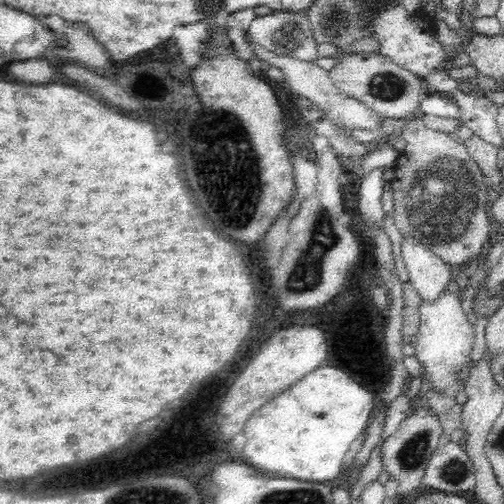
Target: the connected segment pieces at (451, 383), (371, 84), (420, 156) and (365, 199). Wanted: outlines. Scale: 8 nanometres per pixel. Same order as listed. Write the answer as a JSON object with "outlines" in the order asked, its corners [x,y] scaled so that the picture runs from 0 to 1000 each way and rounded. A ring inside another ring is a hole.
{"outlines":[[[[887,567],[855,597],[833,593],[831,645],[823,671],[823,706],[845,738],[853,742],[859,766],[877,784],[903,790],[905,780],[921,766],[907,760],[907,734],[929,718],[931,698],[942,677],[938,643],[917,609],[917,597],[901,567]]],[[[710,103],[706,107],[692,107],[690,111],[677,113],[677,117],[677,127],[653,143],[655,153],[659,155],[661,165],[698,196],[718,202],[738,222],[746,222],[750,228],[784,236],[804,234],[817,222],[831,222],[835,200],[845,188],[845,171],[841,163],[831,157],[827,147],[796,135],[790,125],[782,125],[774,113],[758,109],[758,105]]],[[[833,224],[794,256],[804,286],[780,335],[778,401],[784,446],[800,466],[837,478],[895,524],[913,524],[948,504],[968,478],[976,440],[964,427],[974,391],[944,321],[909,276],[845,250]]],[[[746,333],[730,349],[718,353],[714,385],[714,425],[730,438],[746,438],[756,450],[756,437],[764,425],[758,417],[754,391],[758,389],[758,339],[764,333]]]]}

